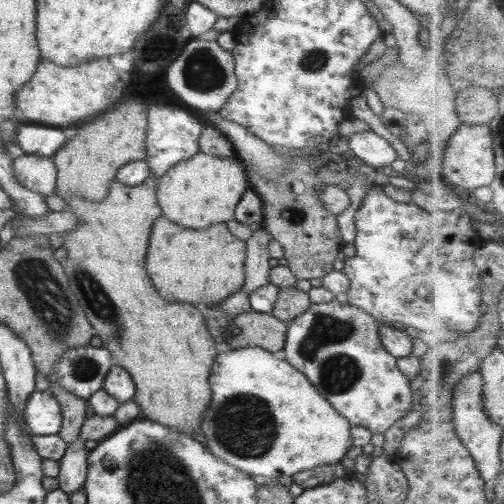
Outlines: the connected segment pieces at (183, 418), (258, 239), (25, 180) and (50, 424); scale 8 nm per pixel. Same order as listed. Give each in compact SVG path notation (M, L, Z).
M151 174L139 186L125 186L111 180L107 197L101 201L65 197L65 209L73 213L79 222L71 232L63 233L60 245L65 248L66 256L61 260L61 267L65 271L67 285L94 330L94 335L100 338L102 347L109 351L112 364L123 368L131 376L134 384L132 402L138 407L138 418L200 439L199 422L211 397L207 376L216 356L215 341L205 329L203 312L185 302L168 303L153 288L146 273L144 254L151 226L155 218L161 215L156 200L156 181Z
M263 227L251 232L251 236L245 240L244 258L244 282L242 289L245 294L251 294L259 286L269 284L269 260L267 245L271 240L269 232Z
M21 155L12 160L13 177L19 185L47 197L54 194L57 173L51 157Z
M49 388L43 391L33 390L28 402L25 402L24 422L32 436L59 433L62 422L61 410Z

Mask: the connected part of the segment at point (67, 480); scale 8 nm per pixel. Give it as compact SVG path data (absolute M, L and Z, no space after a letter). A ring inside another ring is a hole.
M77 439L67 445L63 456L57 462L59 464L57 488L65 495L71 496L71 493L83 486L87 475L88 455L89 450L85 449L84 442Z

